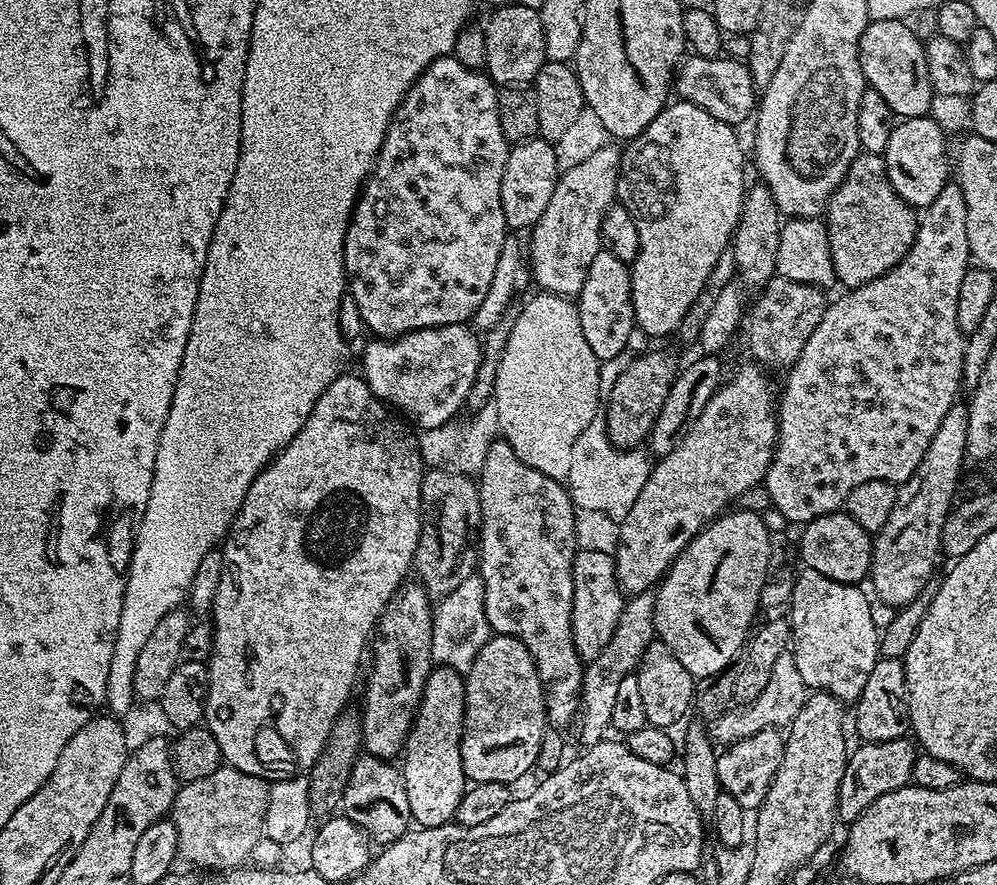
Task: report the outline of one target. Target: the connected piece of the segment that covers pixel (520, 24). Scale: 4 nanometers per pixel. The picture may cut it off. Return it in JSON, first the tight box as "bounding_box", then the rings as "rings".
{"bounding_box":[482,2,547,86],"rings":[[[509,2],[493,13],[488,25],[484,24],[482,28],[486,42],[484,68],[487,75],[500,86],[524,86],[535,81],[538,70],[542,70],[547,61],[546,38],[539,11],[523,2]]]}

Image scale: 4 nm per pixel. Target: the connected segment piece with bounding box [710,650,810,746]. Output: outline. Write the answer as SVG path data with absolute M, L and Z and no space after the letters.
M786 650L778 658L778 662L774 662L774 670L770 674L770 682L766 686L766 690L762 690L762 694L758 694L758 698L737 703L722 713L711 725L710 735L713 741L727 746L736 744L742 738L750 738L750 734L758 734L767 728L783 729L785 726L791 725L809 695L810 689L803 684L802 677L798 674L793 653Z

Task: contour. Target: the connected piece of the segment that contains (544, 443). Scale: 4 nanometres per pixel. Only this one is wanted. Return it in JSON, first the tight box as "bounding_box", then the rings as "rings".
{"bounding_box":[494,291,602,481],"rings":[[[541,291],[540,296],[536,296],[528,305],[520,308],[518,318],[514,322],[514,330],[510,333],[510,342],[506,342],[506,350],[502,354],[502,362],[498,366],[498,376],[496,378],[496,390],[494,399],[497,404],[499,435],[518,454],[518,458],[526,464],[532,466],[546,478],[567,481],[570,474],[570,453],[573,450],[574,442],[578,439],[578,434],[590,425],[591,419],[598,415],[598,409],[602,404],[602,387],[600,385],[600,366],[602,361],[590,350],[585,336],[582,334],[582,322],[580,321],[580,309],[567,296],[556,296],[553,292]]]}

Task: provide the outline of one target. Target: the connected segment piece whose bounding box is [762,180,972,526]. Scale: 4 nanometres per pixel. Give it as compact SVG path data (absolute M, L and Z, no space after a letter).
M950 180L938 198L930 202L918 216L916 241L912 248L886 274L866 282L862 286L845 291L841 300L827 305L822 314L822 322L814 329L814 334L802 346L802 354L787 369L788 385L784 393L778 396L778 415L776 418L776 454L772 457L768 472L764 475L762 487L768 491L768 499L773 509L777 508L792 524L803 526L814 518L822 518L831 512L839 512L844 507L846 498L854 486L862 486L862 482L885 480L897 486L904 484L914 470L918 470L918 462L922 462L922 454L926 454L926 446L930 446L930 438L938 434L938 425L946 418L946 410L957 403L964 379L963 354L965 333L958 326L958 290L962 287L962 278L970 267L970 242L966 234L966 200L957 181Z

